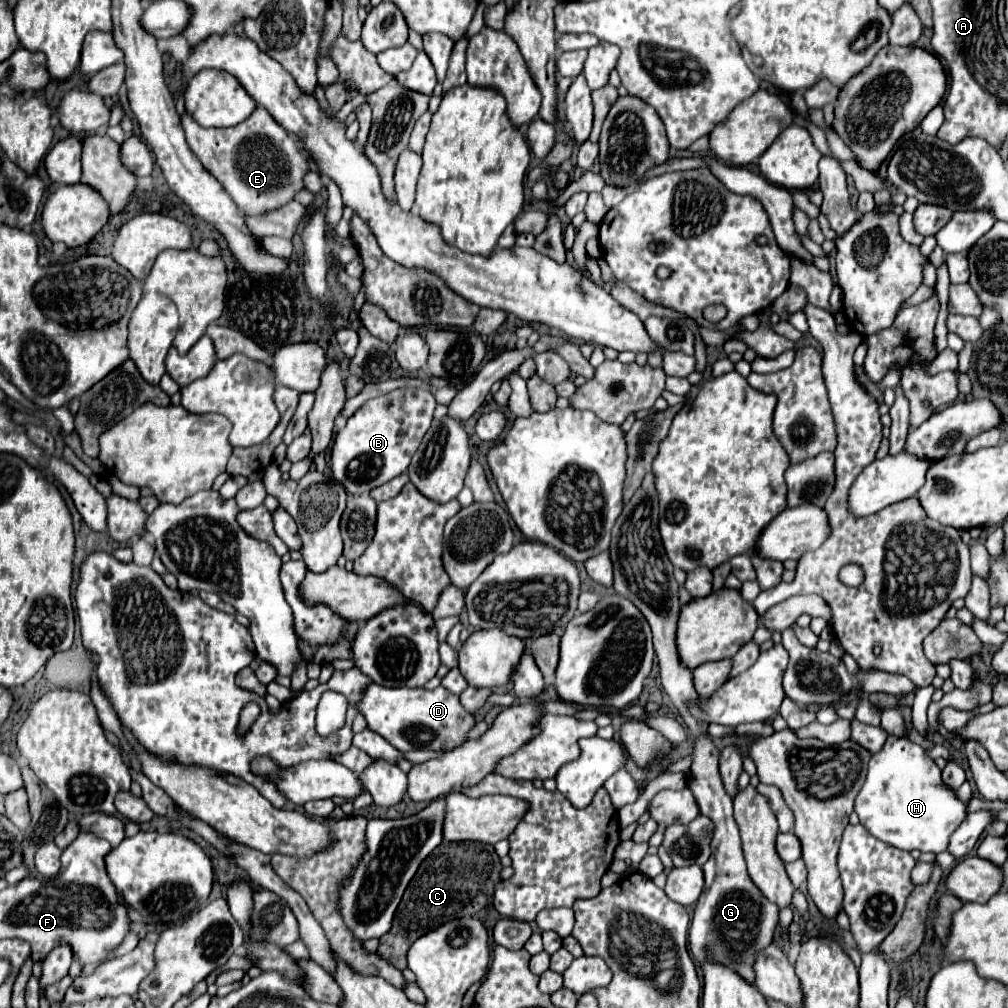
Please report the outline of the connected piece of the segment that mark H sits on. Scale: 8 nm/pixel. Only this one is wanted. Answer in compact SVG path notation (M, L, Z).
M890 735L886 747L870 759L866 783L856 797L856 813L860 823L884 843L904 851L918 849L920 853L938 855L948 849L950 835L966 819L968 803L944 785L940 767L920 745Z

